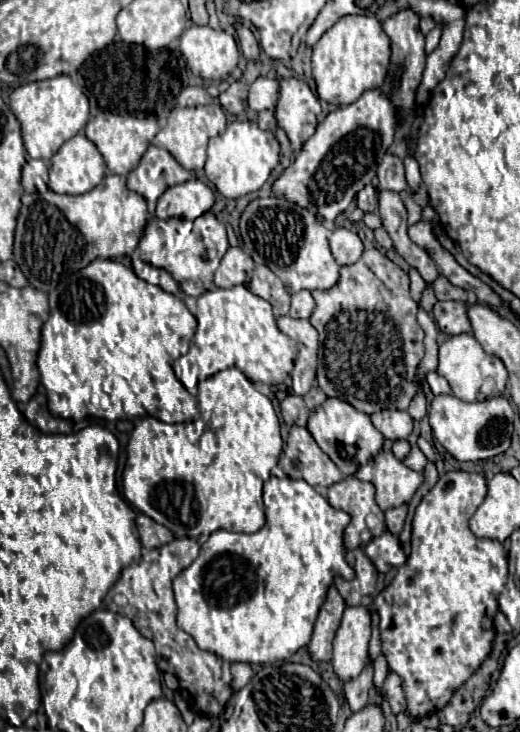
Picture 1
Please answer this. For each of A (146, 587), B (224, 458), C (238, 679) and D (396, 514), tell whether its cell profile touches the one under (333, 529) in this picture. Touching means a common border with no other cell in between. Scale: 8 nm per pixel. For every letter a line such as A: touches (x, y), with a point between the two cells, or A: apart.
A: touches (176, 615)
B: touches (264, 514)
C: touches (243, 662)
D: apart

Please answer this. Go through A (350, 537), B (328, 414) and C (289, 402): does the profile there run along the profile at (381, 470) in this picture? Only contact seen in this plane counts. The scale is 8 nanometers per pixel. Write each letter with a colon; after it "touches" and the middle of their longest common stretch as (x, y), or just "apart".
A: touches (374, 490)
B: touches (366, 461)
C: apart

